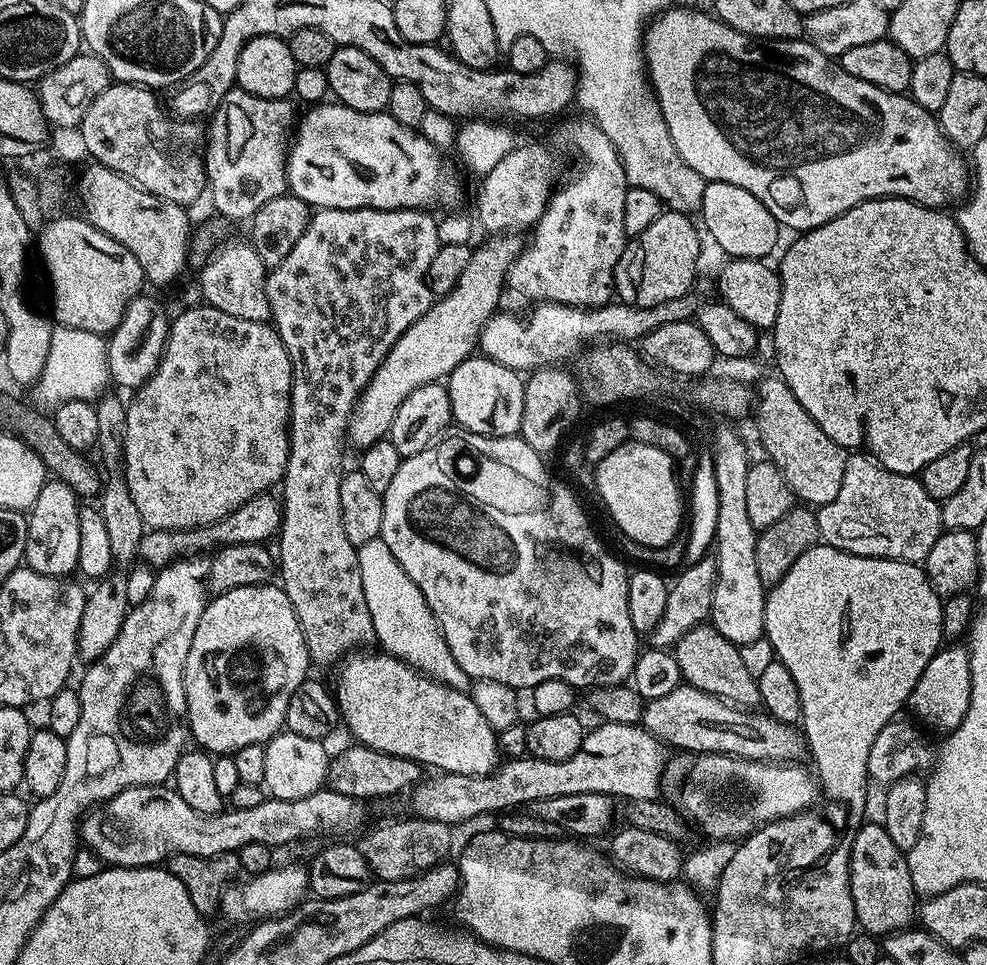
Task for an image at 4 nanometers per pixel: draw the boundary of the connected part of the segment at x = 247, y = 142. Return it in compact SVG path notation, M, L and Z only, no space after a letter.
M237 86L211 113L212 125L207 125L204 145L204 178L207 199L212 199L218 215L248 222L270 198L285 195L290 137L298 120L295 107L291 99L258 98Z

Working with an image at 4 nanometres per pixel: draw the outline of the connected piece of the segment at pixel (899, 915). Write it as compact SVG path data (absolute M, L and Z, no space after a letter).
M864 822L851 837L850 894L856 907L856 923L869 936L883 938L889 932L901 931L913 923L918 912L916 883L910 878L905 852L886 834L883 823Z

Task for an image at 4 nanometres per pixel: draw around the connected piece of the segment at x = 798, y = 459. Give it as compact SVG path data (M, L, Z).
M771 374L754 388L754 416L760 431L763 455L782 470L782 478L790 486L793 497L808 506L834 502L838 490L842 490L842 474L846 474L849 453L834 438L826 438L822 426L802 410L798 398L786 386L779 375Z

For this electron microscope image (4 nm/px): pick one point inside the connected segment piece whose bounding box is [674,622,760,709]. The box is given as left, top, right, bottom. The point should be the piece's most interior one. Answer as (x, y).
(710, 663)

